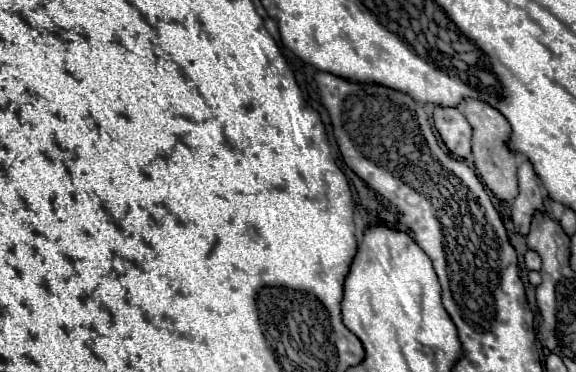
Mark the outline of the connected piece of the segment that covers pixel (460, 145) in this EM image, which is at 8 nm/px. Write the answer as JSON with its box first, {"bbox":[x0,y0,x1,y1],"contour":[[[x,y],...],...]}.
{"bbox":[434,106,472,160],"contour":[[[434,106],[434,124],[448,150],[464,160],[472,156],[472,126],[458,106]]]}

